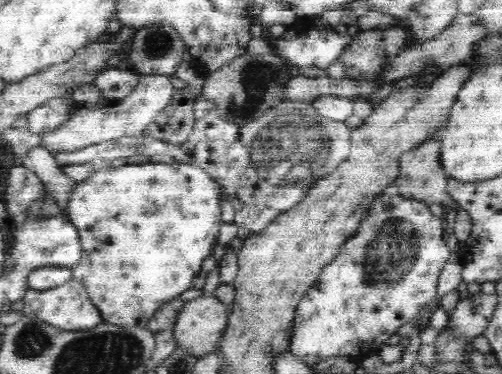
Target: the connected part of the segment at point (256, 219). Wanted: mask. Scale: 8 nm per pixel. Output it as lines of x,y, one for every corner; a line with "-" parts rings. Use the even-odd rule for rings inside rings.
286,99
280,101
275,108
266,114
248,121
248,124
236,124
226,120
217,109
208,110
206,114
197,120
190,138
186,144
176,147
152,137
142,137
140,134
134,136
122,136
116,140
108,140
93,144
68,154
56,154
57,163
66,165
77,165
102,160
111,162
118,158
132,156
161,155
164,158
182,163
193,163
202,168
214,180
223,184
226,200
230,201
235,212
234,224
238,228
246,228
252,234
265,231
274,219
284,212
291,211
307,197
310,188
314,187
318,180
330,176
338,170
342,162
350,156
350,128
344,121
336,121
322,116
312,103
300,100

